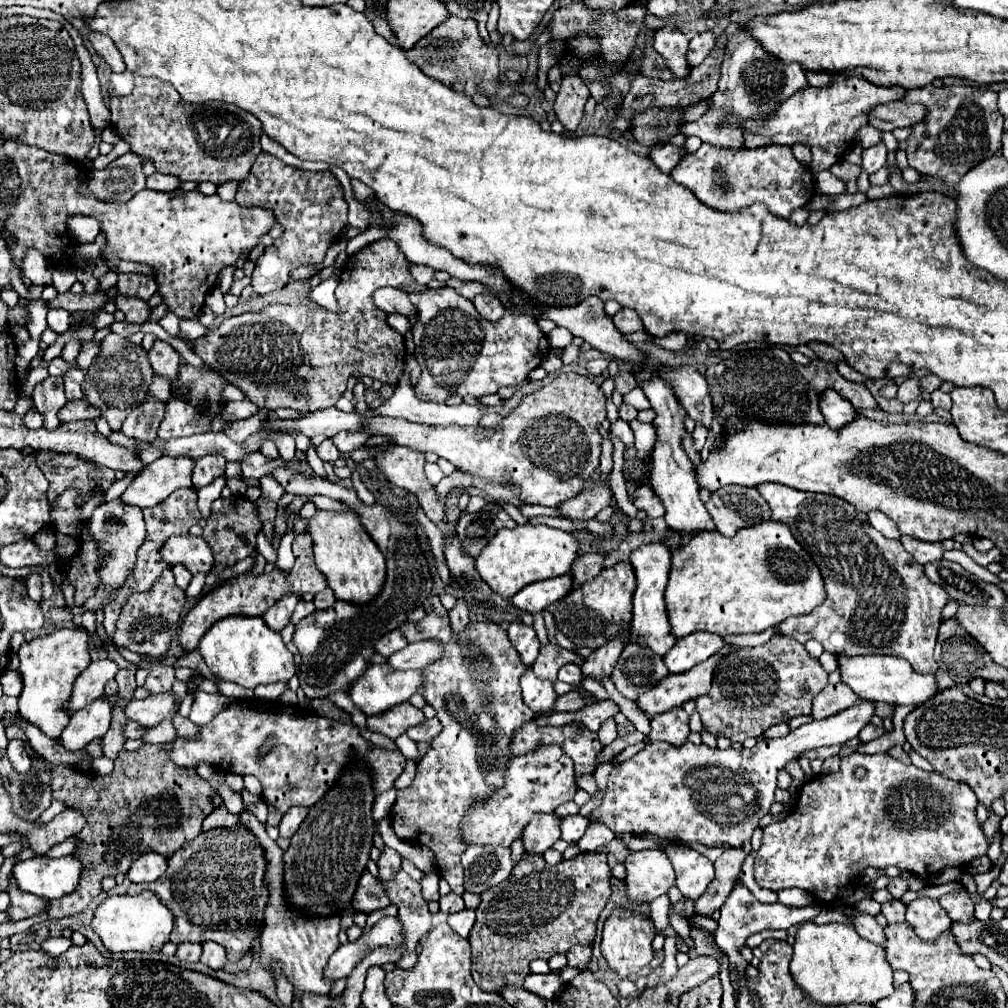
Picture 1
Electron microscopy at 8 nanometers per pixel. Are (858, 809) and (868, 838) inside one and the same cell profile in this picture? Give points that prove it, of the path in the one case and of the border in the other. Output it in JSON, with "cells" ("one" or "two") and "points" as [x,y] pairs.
{"cells":"one","points":[[871,823]]}

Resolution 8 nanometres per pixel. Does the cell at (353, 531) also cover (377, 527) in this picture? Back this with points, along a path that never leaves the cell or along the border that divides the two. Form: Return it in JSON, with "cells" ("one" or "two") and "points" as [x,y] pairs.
{"cells":"two","points":[[386,581],[387,563],[384,554],[374,543],[365,527],[360,523],[360,518],[357,518],[354,511],[347,508]]}

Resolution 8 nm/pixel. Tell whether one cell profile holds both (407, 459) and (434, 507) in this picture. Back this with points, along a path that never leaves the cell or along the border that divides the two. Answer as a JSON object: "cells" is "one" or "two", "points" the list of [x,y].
{"cells":"one","points":[[413,484]]}

